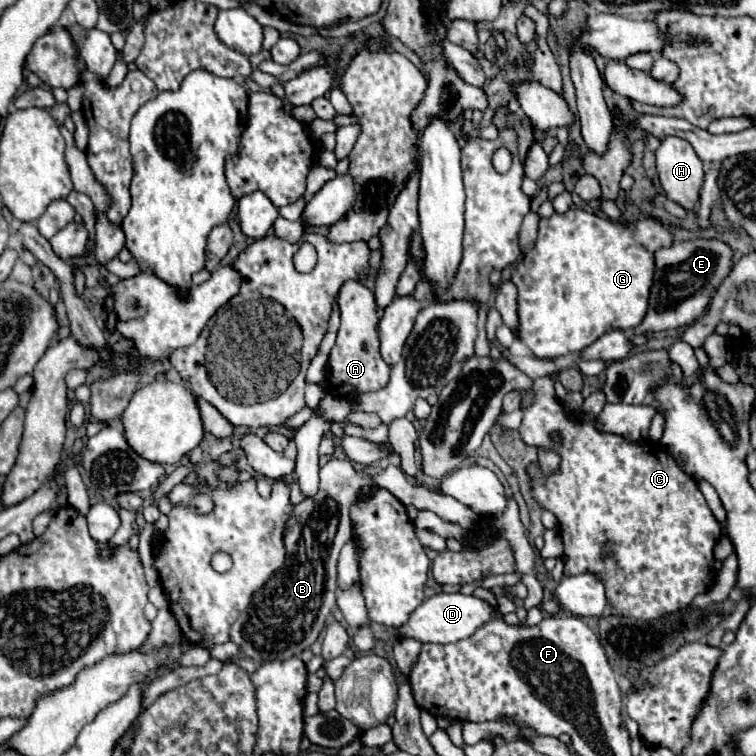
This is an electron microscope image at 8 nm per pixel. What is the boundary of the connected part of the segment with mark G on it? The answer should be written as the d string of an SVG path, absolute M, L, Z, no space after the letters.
M570 208L566 214L552 214L550 218L542 218L540 220L540 230L538 230L538 238L536 238L536 244L532 246L532 250L528 250L524 254L524 258L514 266L512 270L512 282L516 284L518 288L518 328L516 328L516 336L520 338L520 342L524 342L532 354L536 358L542 358L542 360L554 360L558 356L566 356L566 354L578 354L582 352L584 348L588 348L592 342L596 342L602 334L606 334L608 330L614 330L614 328L622 328L622 330L630 330L630 328L636 328L644 314L646 314L646 308L648 308L648 296L650 296L650 286L652 286L652 276L654 276L654 260L652 260L652 250L644 246L644 240L658 240L658 248L662 246L670 246L672 244L672 238L670 238L670 232L658 222L658 220L638 220L638 224L634 224L632 228L624 226L622 222L610 222L610 220L604 220L604 218L598 218L596 214L590 214L590 212L584 212L584 210L576 210L576 208Z

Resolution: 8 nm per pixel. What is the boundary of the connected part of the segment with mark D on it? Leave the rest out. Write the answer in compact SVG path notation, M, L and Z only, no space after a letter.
M440 592L440 594L434 594L432 598L424 600L424 604L420 608L416 608L416 612L412 612L412 620L408 620L408 624L404 624L404 628L400 628L398 634L416 638L420 642L448 644L448 642L458 642L458 640L472 636L480 626L488 624L496 616L498 616L496 606L492 606L488 600L476 598L474 594Z

